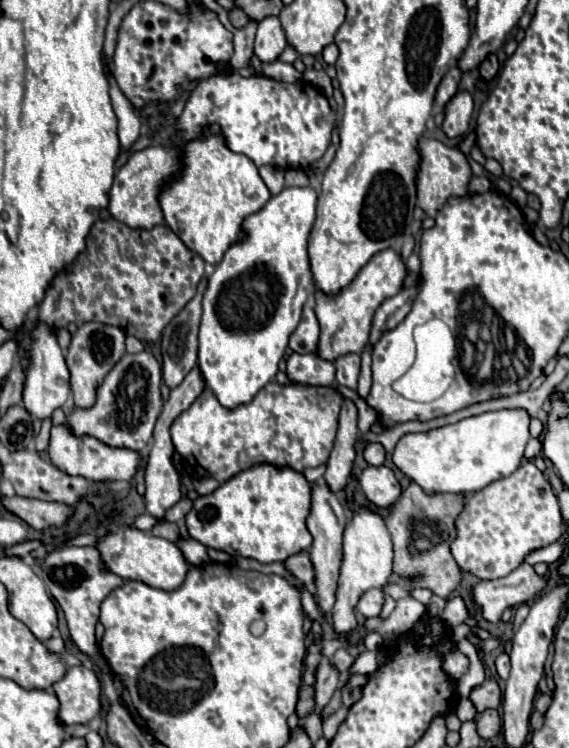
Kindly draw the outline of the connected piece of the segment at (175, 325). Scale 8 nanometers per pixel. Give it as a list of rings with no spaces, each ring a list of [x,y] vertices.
[[[207,278],[197,286],[197,294],[189,304],[165,326],[161,340],[163,354],[163,380],[169,388],[181,384],[189,370],[197,364],[197,332],[201,320],[201,298]]]

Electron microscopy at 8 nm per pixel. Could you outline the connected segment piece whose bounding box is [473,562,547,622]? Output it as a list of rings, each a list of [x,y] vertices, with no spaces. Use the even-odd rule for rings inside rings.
[[[523,562],[509,576],[503,576],[503,578],[497,578],[497,580],[483,580],[483,582],[479,582],[475,586],[475,590],[473,590],[473,598],[481,606],[481,614],[483,614],[485,620],[499,622],[505,608],[517,608],[523,602],[535,600],[545,590],[545,586],[547,586],[547,578],[545,576],[539,576],[533,570],[531,564]]]

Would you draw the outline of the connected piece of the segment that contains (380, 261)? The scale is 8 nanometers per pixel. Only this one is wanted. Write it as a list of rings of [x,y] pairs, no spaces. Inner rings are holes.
[[[387,248],[387,250],[377,252],[359,270],[359,274],[353,278],[353,282],[347,284],[345,288],[341,288],[341,292],[337,292],[333,296],[333,302],[329,302],[329,296],[325,292],[317,290],[315,292],[315,314],[321,324],[317,356],[333,362],[337,356],[343,356],[349,352],[361,354],[369,342],[369,330],[371,330],[371,320],[373,320],[375,310],[379,308],[379,304],[385,298],[395,296],[403,288],[405,274],[407,274],[407,268],[405,268],[405,262],[401,260],[401,256],[395,250]]]

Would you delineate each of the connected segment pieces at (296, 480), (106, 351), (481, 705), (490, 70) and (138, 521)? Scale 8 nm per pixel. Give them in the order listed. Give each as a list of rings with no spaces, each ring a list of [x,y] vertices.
[[[257,464],[257,468],[249,468],[233,476],[221,484],[215,492],[207,496],[199,496],[193,502],[193,510],[187,514],[185,524],[193,540],[201,542],[203,546],[223,550],[227,554],[239,552],[245,558],[255,558],[263,564],[269,562],[283,562],[285,558],[303,552],[311,546],[311,534],[307,530],[305,518],[311,510],[311,484],[305,480],[303,472],[293,468],[277,468],[273,464]]]
[[[85,322],[77,328],[65,356],[67,368],[71,372],[71,390],[77,408],[91,408],[95,404],[97,386],[123,354],[125,354],[125,332],[121,332],[121,328],[107,326],[101,322]]]
[[[485,680],[471,692],[471,700],[477,712],[483,712],[487,708],[497,708],[501,704],[501,688],[495,680]]]
[[[489,54],[489,56],[479,64],[479,72],[481,72],[481,78],[483,78],[483,80],[495,78],[497,72],[499,72],[499,60],[497,60],[497,54]]]
[[[141,514],[141,516],[137,516],[135,518],[135,522],[131,524],[133,528],[137,528],[137,530],[141,530],[141,532],[149,532],[151,528],[153,528],[153,524],[158,524],[159,519],[153,518],[151,514]]]

